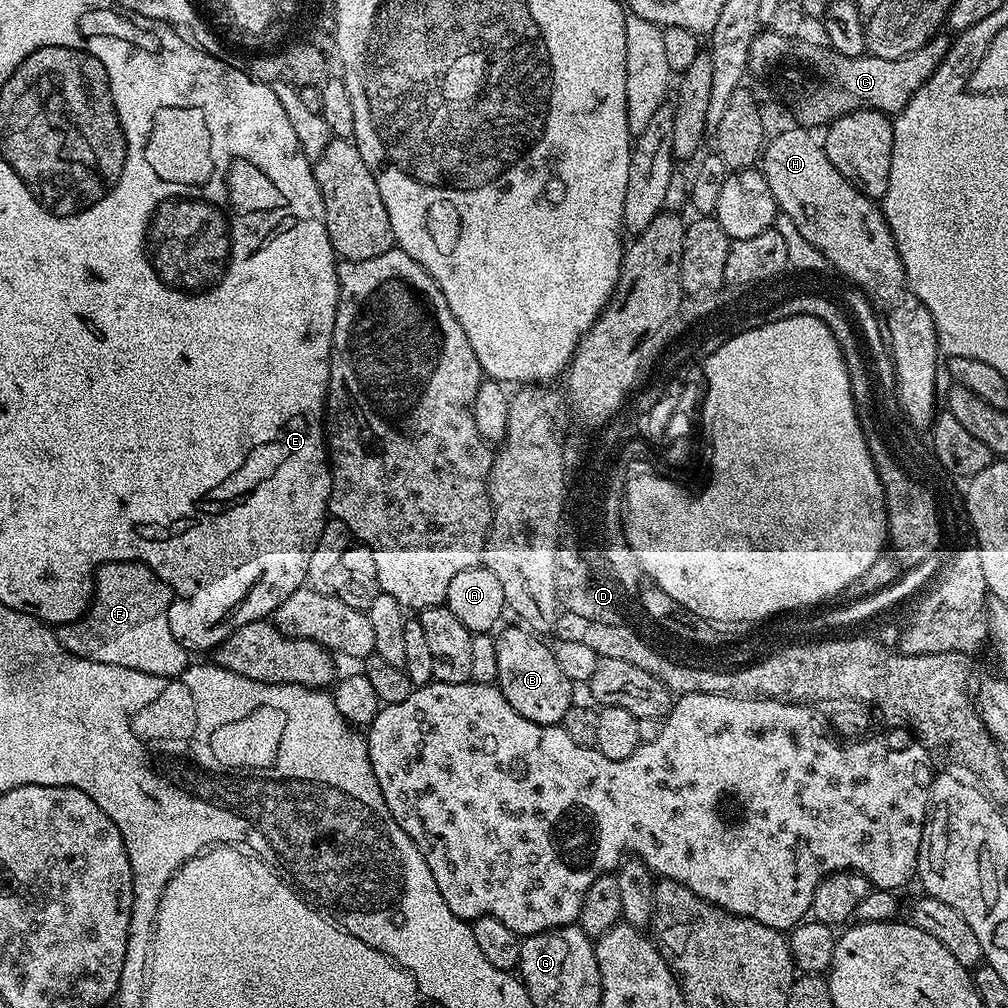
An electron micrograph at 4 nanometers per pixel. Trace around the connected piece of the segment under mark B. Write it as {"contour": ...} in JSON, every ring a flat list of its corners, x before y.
{"contour":[[524,626,508,628,496,636,498,646,498,678,496,684,500,693,530,722,559,725,563,721,568,707,574,703,572,681,562,674,558,667,555,651,543,644,537,633]]}

